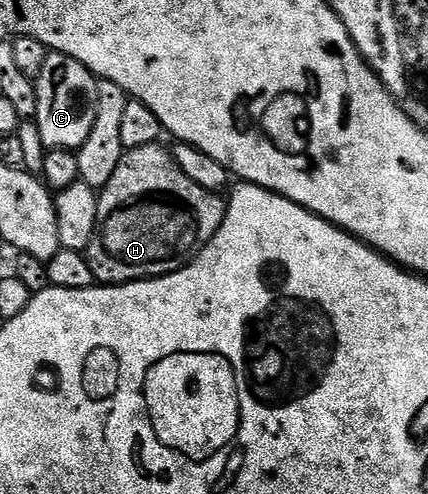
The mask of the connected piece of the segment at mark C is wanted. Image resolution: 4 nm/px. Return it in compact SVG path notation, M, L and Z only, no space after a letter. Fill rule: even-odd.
M50 51L43 70L36 78L37 115L35 123L39 130L39 138L43 138L46 150L51 148L67 148L76 150L87 142L91 134L91 126L95 126L95 114L99 110L98 77L94 76L83 62L75 62L62 52Z

